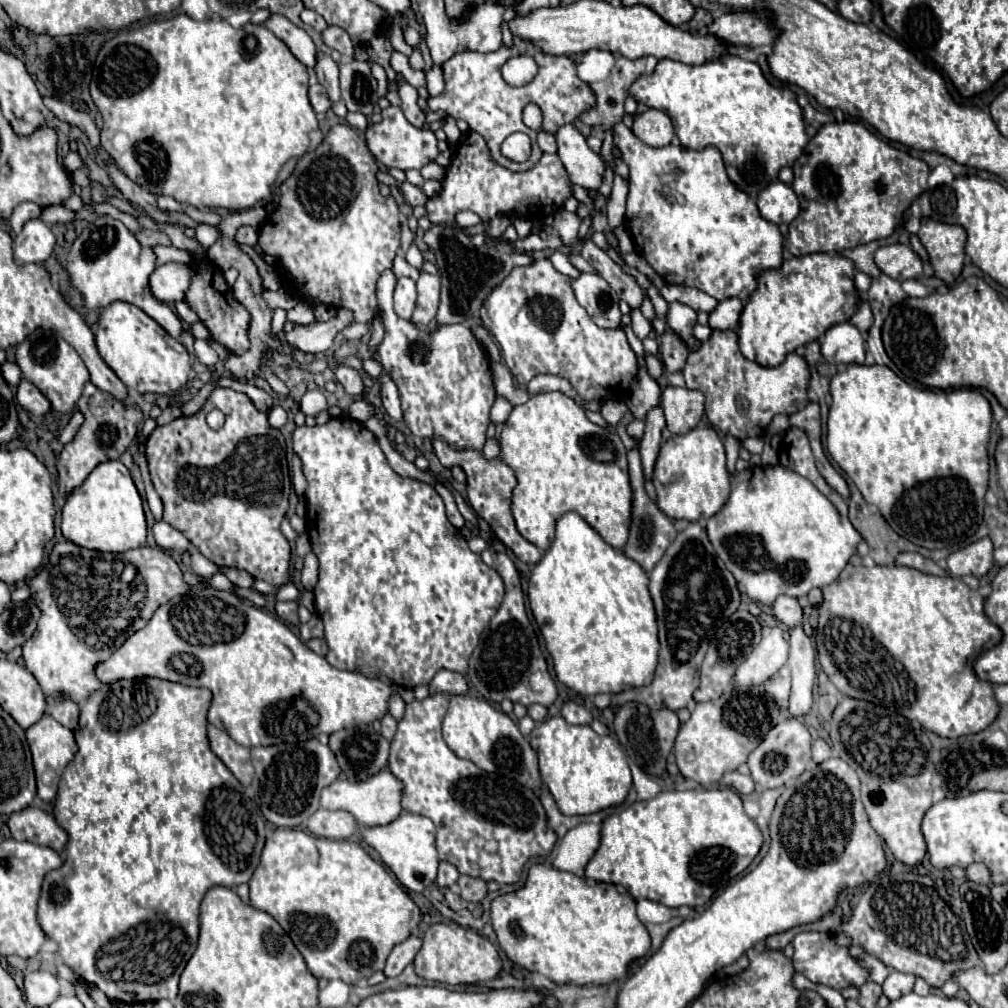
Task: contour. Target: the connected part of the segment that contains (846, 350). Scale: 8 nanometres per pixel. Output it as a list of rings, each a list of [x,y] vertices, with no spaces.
[[[851,322],[831,326],[821,340],[821,354],[831,364],[863,364],[865,342],[861,332]]]

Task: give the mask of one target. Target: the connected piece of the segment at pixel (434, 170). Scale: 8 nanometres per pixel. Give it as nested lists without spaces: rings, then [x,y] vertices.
[[[431,162],[429,166],[423,166],[423,168],[421,168],[421,176],[423,176],[425,180],[441,178],[441,174],[445,174],[445,168],[439,166],[439,164],[435,164],[435,162]]]

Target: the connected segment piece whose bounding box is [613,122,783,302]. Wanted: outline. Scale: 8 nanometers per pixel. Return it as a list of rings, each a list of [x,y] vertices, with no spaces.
[[[617,122],[615,124],[615,146],[621,150],[621,158],[623,162],[629,166],[629,196],[627,196],[627,212],[625,212],[625,226],[629,228],[629,234],[631,238],[635,240],[635,250],[653,266],[653,270],[665,278],[667,284],[683,284],[683,286],[691,286],[691,288],[699,288],[701,292],[713,296],[715,300],[725,300],[725,298],[739,298],[739,300],[747,300],[749,294],[757,288],[757,274],[759,270],[775,270],[781,266],[783,262],[783,256],[781,256],[781,246],[783,246],[783,236],[777,228],[777,224],[771,224],[767,220],[761,218],[755,202],[747,196],[747,194],[741,194],[741,190],[737,190],[727,174],[725,174],[725,166],[723,166],[723,160],[721,160],[721,152],[715,148],[715,146],[707,146],[703,150],[697,150],[697,158],[691,158],[691,152],[681,148],[681,146],[665,146],[665,148],[649,148],[645,146],[623,122]]]

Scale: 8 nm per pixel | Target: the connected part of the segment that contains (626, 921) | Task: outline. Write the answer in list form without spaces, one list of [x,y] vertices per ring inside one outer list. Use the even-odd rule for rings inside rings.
[[[533,864],[529,868],[523,888],[511,894],[501,894],[491,902],[491,924],[501,948],[517,966],[529,972],[539,972],[557,984],[585,986],[617,982],[627,974],[629,964],[645,956],[651,946],[649,932],[639,922],[635,900],[629,894],[619,894],[615,884],[605,882],[601,888],[591,888],[585,878],[545,864]]]

